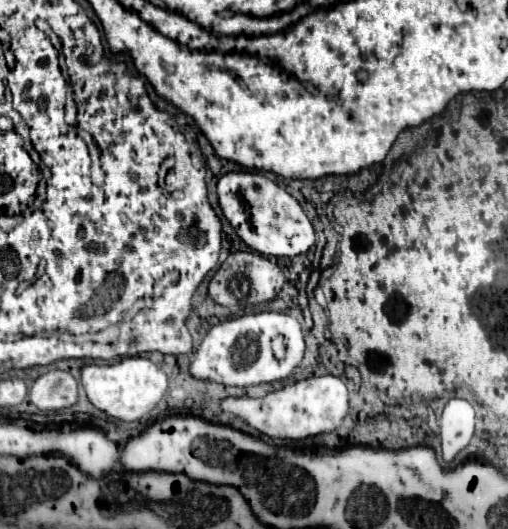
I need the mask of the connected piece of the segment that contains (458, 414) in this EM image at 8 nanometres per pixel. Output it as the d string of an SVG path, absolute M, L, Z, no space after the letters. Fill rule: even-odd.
M453 397L441 417L439 417L439 427L441 427L441 445L443 445L443 459L449 463L455 459L459 451L463 451L475 431L475 409L469 401Z

